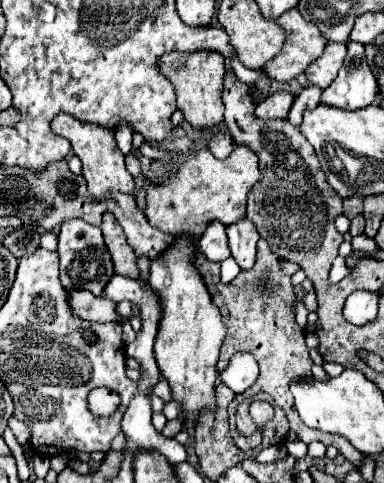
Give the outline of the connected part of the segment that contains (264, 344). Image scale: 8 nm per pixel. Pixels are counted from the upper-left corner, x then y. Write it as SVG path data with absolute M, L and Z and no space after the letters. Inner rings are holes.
M264 239L258 241L258 257L256 257L256 263L252 269L248 271L240 271L236 275L236 279L228 285L220 283L220 263L208 261L198 249L196 249L196 257L194 257L194 267L196 271L202 275L206 287L208 287L208 293L212 295L212 301L218 305L220 309L220 315L222 315L222 323L226 325L228 333L222 341L222 347L220 347L220 359L218 359L218 371L226 369L230 357L238 351L250 351L258 365L260 365L260 375L258 379L254 381L254 385L250 389L246 389L244 393L237 395L236 398L228 406L229 427L234 444L242 451L249 451L258 447L262 442L262 435L260 433L254 433L252 437L244 437L238 433L235 423L235 413L238 405L242 402L242 399L248 399L260 391L264 393L270 393L272 399L276 401L278 407L284 409L288 421L290 421L290 429L298 435L300 441L304 441L306 445L312 443L312 441L320 441L324 443L326 447L328 445L334 445L348 461L360 465L364 455L360 451L356 451L350 441L346 441L344 437L340 435L330 435L330 433L324 433L324 431L318 431L318 429L310 429L302 423L300 415L296 413L296 407L294 407L294 397L288 389L290 381L296 381L300 377L308 377L310 375L310 367L312 367L312 359L310 359L310 353L308 353L308 347L305 343L305 330L302 327L298 327L294 315L292 315L292 305L296 301L296 293L294 293L294 285L292 285L292 279L288 275L282 273L280 269L280 257L276 257L268 243ZM264 269L272 269L272 281L276 281L276 289L280 289L280 293L276 293L276 297L260 297L256 293L256 277L264 271Z

